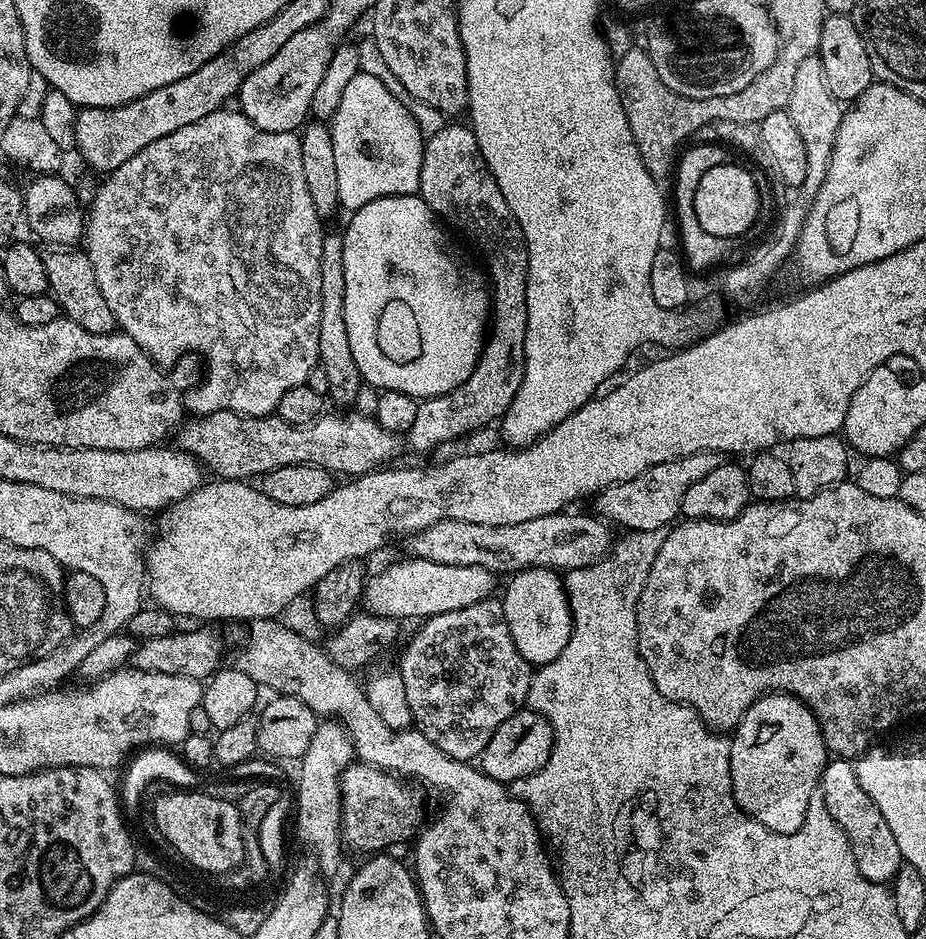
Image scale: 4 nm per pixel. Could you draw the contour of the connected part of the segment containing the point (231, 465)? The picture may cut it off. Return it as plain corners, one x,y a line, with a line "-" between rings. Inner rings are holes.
349,411
349,416
319,416
307,428
294,426
273,414
271,416
239,416
237,412
209,412
201,415
200,420
189,419
181,423
178,429
180,436
179,451
186,452
199,460
205,469
213,473
213,477
221,480
251,481
253,478
264,476
270,470
278,470
278,466
294,466
295,464
316,464
333,474
341,472
344,478
355,478
369,472
377,471
387,465
396,456
398,437
393,432
382,430
378,422
371,416
361,416
359,412

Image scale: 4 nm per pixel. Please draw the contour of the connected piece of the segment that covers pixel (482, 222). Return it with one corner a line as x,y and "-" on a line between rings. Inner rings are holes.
448,122
442,130
438,130
438,134
427,137
424,142
424,153
422,154
422,170
420,171
420,191
418,193
420,199
426,202
426,206
430,206
430,210
435,212
437,217
445,225
453,224
466,239
472,240
472,244
478,251
484,255
483,267
488,267
487,275
490,277
490,331
487,333
484,341
484,348
480,351
478,362
474,366
474,370
470,374
470,378
466,378
466,382
462,382
462,386
458,386
454,390
450,390
441,396
435,396
429,400
422,400
418,403
418,415
414,417
414,426
410,426
410,430
406,433
406,441
416,452
432,452
439,444
444,444
447,440
456,440
459,436
464,436
467,432
476,432
479,428
484,428
488,423
499,421
504,415
504,411
510,406
510,402
514,402
514,394
518,394
518,386
522,386
522,374
524,373
524,351
526,350
526,282
528,281
528,251
526,250
526,238
522,234
522,226
518,226
518,222
514,218
514,214
510,210
510,206
506,206
506,198
502,198
502,190
498,190
498,182
494,182
494,174
490,174
490,170
486,166
486,158
482,158
482,150
478,150
478,138
474,138
471,127
464,122

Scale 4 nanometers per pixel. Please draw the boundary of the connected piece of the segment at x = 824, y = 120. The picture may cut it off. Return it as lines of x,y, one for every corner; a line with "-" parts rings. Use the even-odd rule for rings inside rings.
819,55
806,58
802,66
798,66
794,77
794,91
790,94
787,109
794,121
798,134
806,146
806,182
802,189
805,201
811,202
818,194
822,182
826,178
826,170
830,166
830,158
834,150
834,138
838,134
842,104
830,94
830,86
826,86
826,70
822,70

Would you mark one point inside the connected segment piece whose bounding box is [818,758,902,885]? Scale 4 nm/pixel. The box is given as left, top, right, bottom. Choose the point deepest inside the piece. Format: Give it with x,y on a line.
875,849

